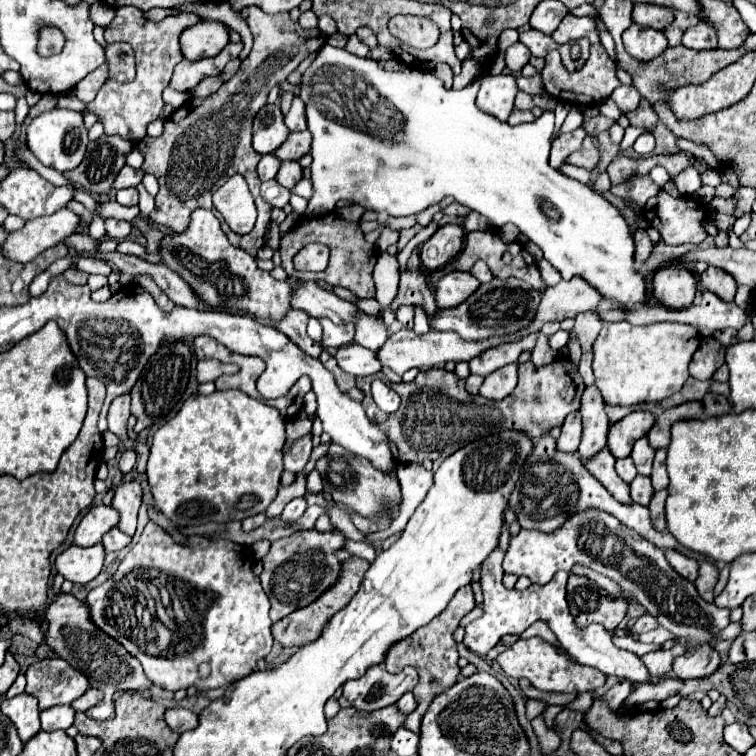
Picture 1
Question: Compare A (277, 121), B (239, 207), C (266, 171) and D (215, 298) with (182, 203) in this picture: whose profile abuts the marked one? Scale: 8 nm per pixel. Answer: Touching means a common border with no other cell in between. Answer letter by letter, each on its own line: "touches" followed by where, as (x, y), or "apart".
A: touches (252, 131)
B: touches (250, 193)
C: touches (255, 170)
D: touches (189, 219)

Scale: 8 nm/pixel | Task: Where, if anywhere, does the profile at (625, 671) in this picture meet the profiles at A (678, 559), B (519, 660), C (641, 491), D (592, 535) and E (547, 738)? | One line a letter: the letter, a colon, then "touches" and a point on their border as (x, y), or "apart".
A: apart
B: touches (591, 666)
C: apart
D: touches (551, 579)
E: apart

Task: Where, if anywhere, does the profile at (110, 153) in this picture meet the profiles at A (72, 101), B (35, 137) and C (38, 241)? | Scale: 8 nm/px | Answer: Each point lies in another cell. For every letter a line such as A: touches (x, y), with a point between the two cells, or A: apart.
A: apart
B: touches (81, 159)
C: apart

